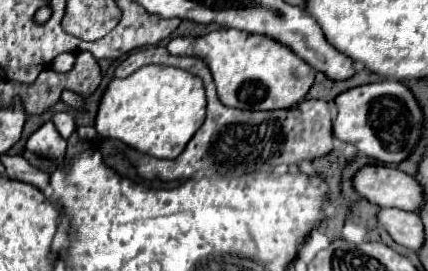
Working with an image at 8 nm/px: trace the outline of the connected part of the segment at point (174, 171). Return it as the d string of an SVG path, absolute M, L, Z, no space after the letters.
M164 45L146 47L132 53L128 59L124 59L118 65L116 77L128 77L144 65L172 65L172 67L178 67L202 77L206 99L208 99L206 121L190 139L182 155L176 159L168 161L168 159L154 159L148 155L140 155L138 151L132 151L118 141L104 141L100 145L100 151L104 155L110 155L116 149L120 149L128 159L134 161L138 173L144 179L158 177L162 181L176 181L176 179L190 179L200 173L212 175L216 171L220 171L222 175L226 173L242 175L246 173L246 159L248 159L248 173L260 171L260 169L278 169L278 167L298 165L300 161L312 161L314 157L330 153L334 147L334 133L332 133L332 121L336 115L334 103L318 101L318 99L304 99L294 109L280 109L280 111L242 111L242 109L226 107L220 103L216 95L214 79L208 65L202 59L192 57L192 55L170 55Z

